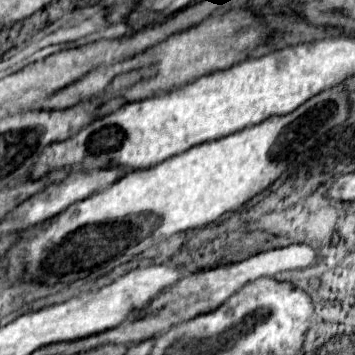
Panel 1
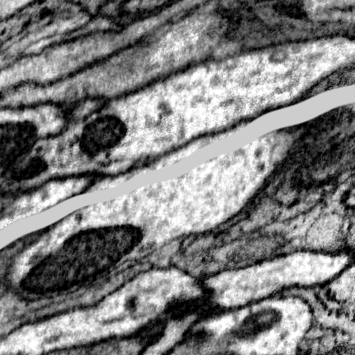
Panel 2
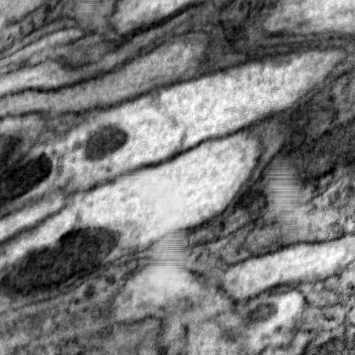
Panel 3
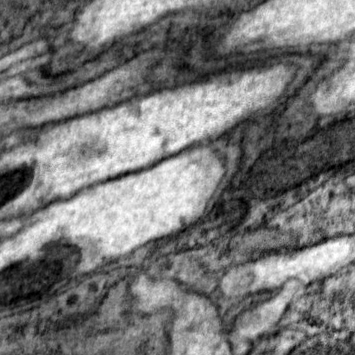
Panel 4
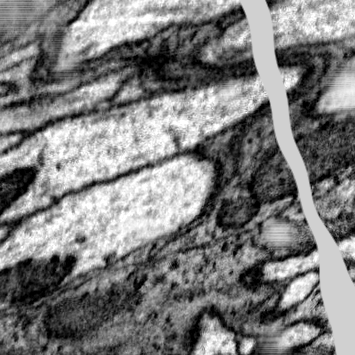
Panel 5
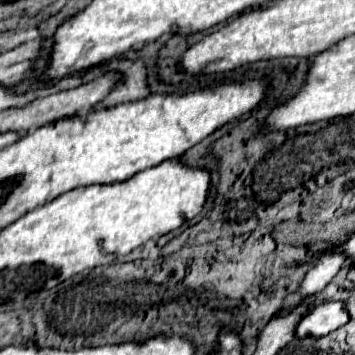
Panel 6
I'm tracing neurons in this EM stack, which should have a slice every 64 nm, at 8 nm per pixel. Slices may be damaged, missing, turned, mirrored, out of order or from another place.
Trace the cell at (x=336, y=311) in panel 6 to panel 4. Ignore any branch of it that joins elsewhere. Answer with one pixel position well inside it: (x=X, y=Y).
(x=268, y=351)

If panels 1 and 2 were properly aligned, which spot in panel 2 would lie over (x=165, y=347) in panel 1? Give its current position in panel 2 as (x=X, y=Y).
(x=167, y=352)

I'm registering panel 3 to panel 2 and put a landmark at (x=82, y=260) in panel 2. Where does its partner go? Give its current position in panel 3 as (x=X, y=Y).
(x=79, y=254)

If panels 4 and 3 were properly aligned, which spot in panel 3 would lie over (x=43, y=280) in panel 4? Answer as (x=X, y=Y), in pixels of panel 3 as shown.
(x=61, y=271)

